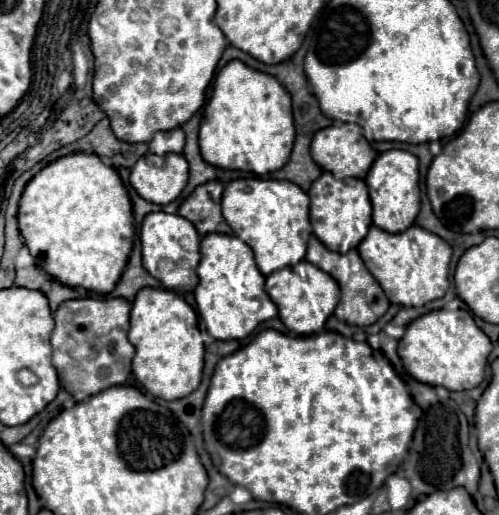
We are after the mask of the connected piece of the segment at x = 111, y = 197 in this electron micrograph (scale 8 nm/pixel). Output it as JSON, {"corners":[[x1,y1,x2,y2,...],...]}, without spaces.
{"corners":[[71,154,47,164,23,190,19,202,19,232,35,258,35,266,57,282,71,288,85,288,109,294,123,274,133,246,133,210,119,174,101,162,97,154]]}

